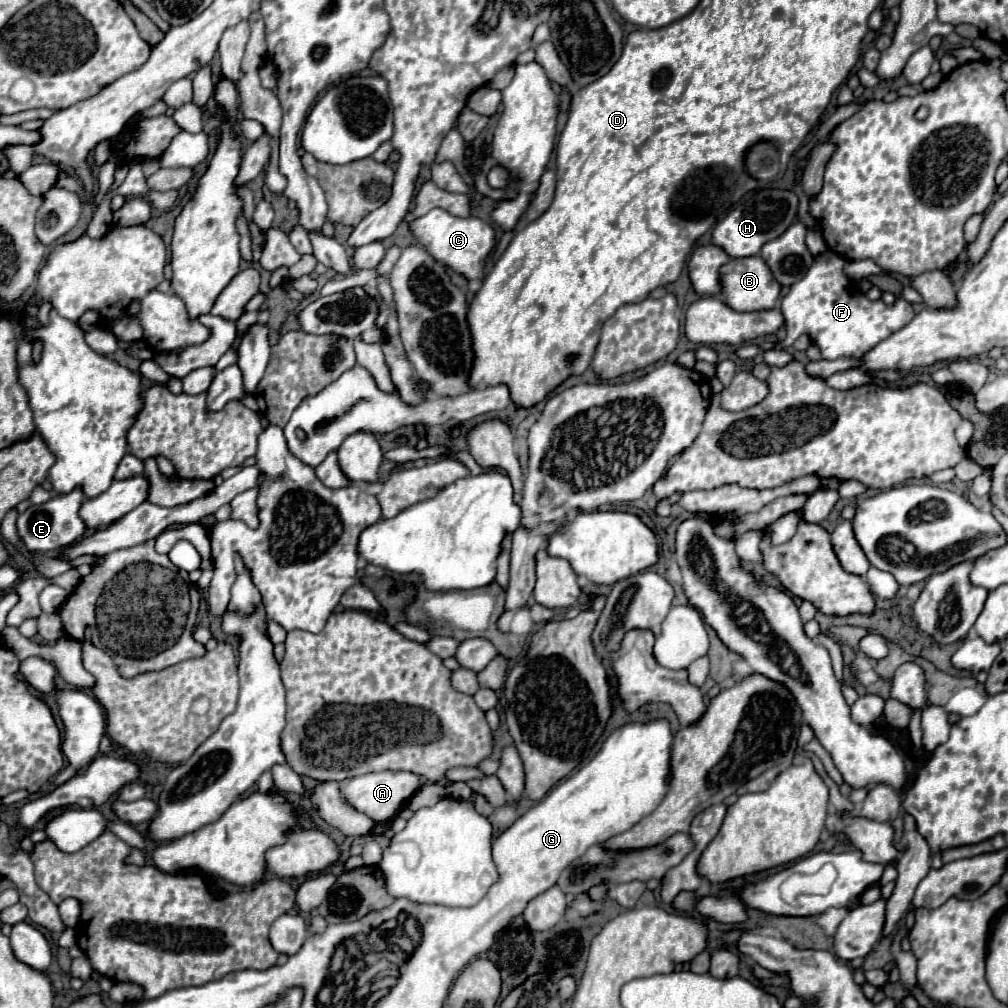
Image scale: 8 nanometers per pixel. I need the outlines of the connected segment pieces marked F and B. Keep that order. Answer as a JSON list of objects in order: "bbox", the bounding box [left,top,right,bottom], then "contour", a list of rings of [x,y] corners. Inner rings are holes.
[{"bbox":[776,253,915,359],"contour":[[[823,253],[817,257],[817,265],[813,265],[801,281],[791,285],[789,293],[781,301],[787,337],[777,343],[776,349],[792,346],[793,341],[805,333],[821,349],[823,359],[861,357],[873,345],[903,329],[915,317],[911,303],[905,299],[897,299],[893,305],[885,305],[881,299],[867,299],[857,287],[849,285],[841,263],[845,261],[835,253]]]},{"bbox":[721,255,781,311],"contour":[[[759,255],[743,257],[743,259],[731,259],[725,269],[721,269],[721,283],[723,283],[723,295],[725,303],[735,311],[767,311],[777,307],[777,299],[781,295],[779,281],[771,275],[769,267]]]}]

